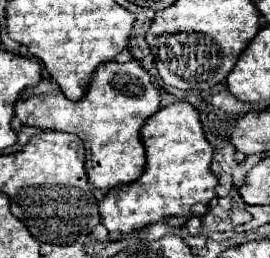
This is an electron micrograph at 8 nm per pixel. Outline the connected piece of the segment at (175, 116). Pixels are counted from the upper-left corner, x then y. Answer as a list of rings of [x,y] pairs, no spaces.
[[[179,101],[159,109],[145,121],[141,139],[147,151],[145,173],[133,185],[111,189],[99,203],[101,223],[107,227],[111,241],[119,241],[167,217],[187,217],[195,203],[209,205],[215,199],[219,179],[211,173],[213,145],[207,141],[199,113],[191,103]]]

